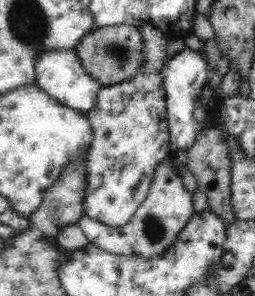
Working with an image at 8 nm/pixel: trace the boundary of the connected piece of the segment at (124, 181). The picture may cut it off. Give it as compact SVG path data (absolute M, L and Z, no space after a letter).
M144 23L140 28L140 35L142 38L142 58L140 58L140 66L138 66L138 72L134 74L134 77L124 80L124 82L116 82L112 86L102 87L99 90L98 98L95 107L87 112L89 123L93 130L93 137L91 147L89 148L89 154L86 160L85 184L84 194L82 196L82 215L90 217L92 220L102 223L102 225L109 226L110 228L120 228L130 222L133 214L137 211L137 208L146 200L148 196L150 185L154 180L154 173L157 166L170 158L171 150L173 149L172 142L170 140L169 124L167 119L167 106L166 106L166 91L164 88L163 78L165 77L165 66L167 58L167 49L170 46L170 38L162 35L161 30L154 28L154 26Z

